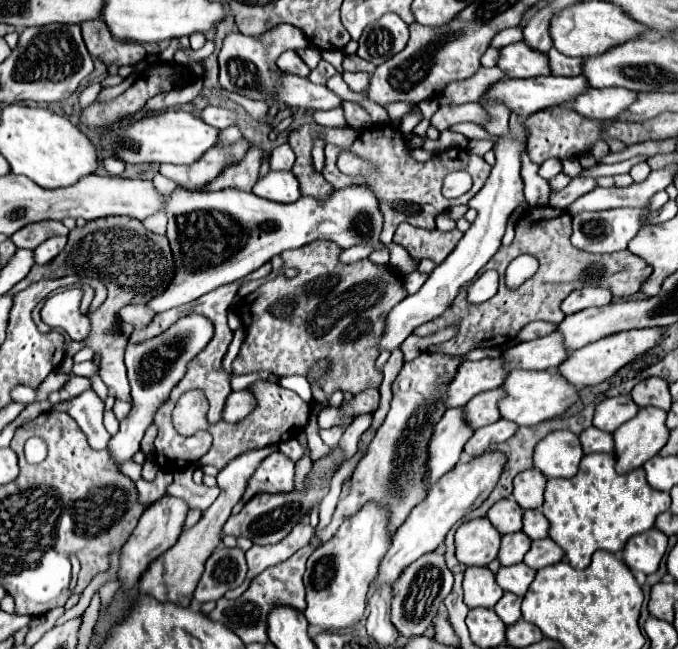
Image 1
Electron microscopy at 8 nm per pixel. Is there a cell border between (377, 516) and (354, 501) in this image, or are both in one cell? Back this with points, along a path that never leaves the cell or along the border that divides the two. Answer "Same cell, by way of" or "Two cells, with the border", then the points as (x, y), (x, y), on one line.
Two cells, with the border (334, 535), (338, 527), (344, 522), (344, 519), (355, 515), (367, 502), (373, 501), (380, 502), (389, 509), (389, 528), (394, 532)

